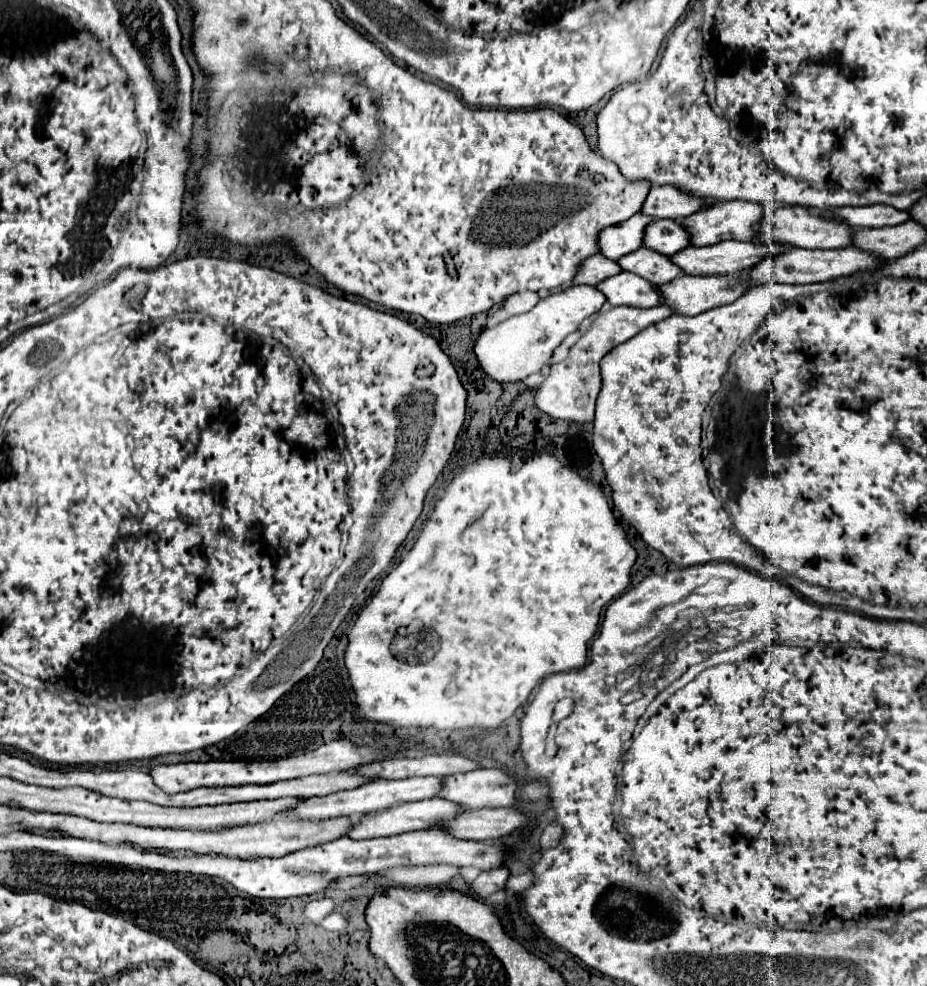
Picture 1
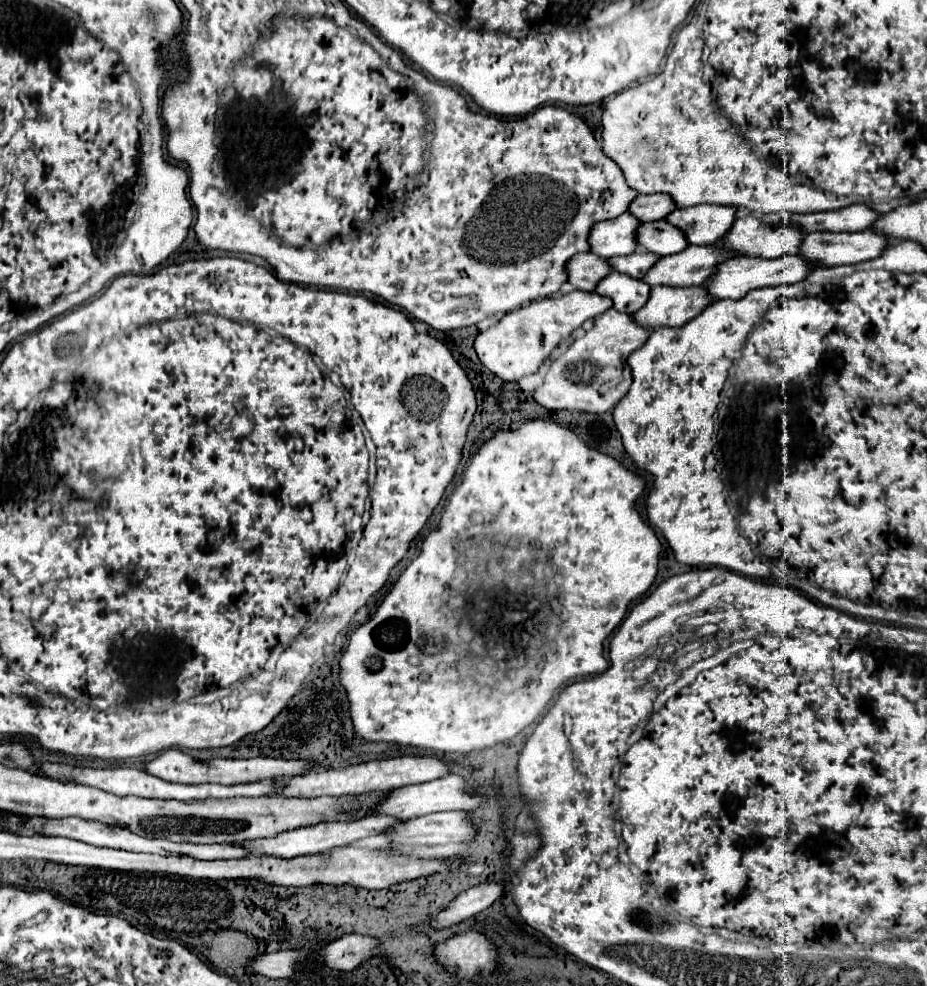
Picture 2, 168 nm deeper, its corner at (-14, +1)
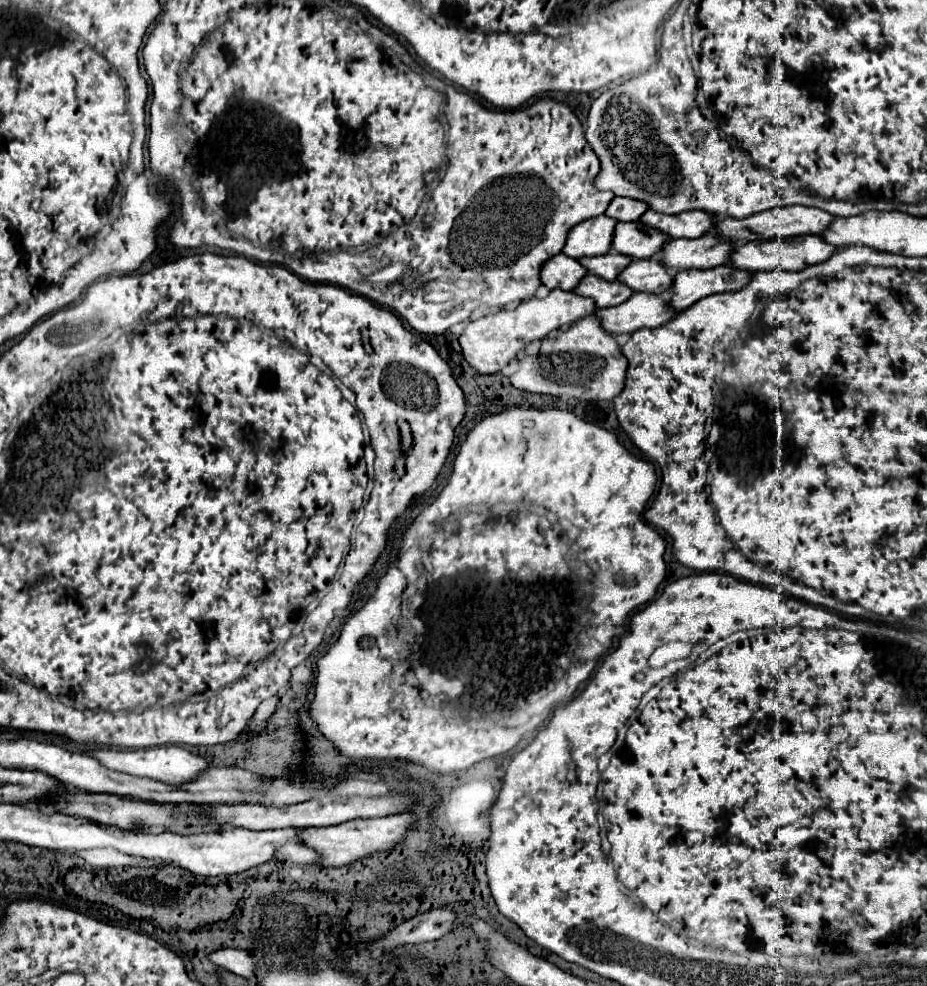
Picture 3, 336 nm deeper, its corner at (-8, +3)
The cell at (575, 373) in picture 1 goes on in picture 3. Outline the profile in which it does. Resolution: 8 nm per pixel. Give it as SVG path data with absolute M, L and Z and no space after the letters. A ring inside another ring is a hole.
M593 314L575 322L557 340L543 340L539 356L527 356L519 362L519 370L511 376L511 384L531 394L601 402L613 400L621 394L625 386L625 372L627 358L621 354L615 336L603 330L601 320Z

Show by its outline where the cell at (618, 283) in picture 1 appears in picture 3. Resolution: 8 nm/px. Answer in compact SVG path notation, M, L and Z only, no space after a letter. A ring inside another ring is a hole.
M587 274L579 286L575 288L575 292L579 296L585 298L593 298L593 302L597 304L597 308L611 308L611 306L619 306L621 302L625 302L633 290L629 290L629 286L621 286L621 282L613 280L603 280L597 278L595 274Z

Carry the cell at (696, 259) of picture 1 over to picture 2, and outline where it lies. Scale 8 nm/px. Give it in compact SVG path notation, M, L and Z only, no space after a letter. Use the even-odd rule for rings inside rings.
M687 246L679 254L659 258L643 276L643 282L649 286L701 286L715 266L727 258L733 258L731 252L719 252L715 246Z

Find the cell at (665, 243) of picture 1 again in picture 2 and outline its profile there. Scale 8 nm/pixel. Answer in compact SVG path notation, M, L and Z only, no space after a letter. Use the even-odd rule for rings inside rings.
M665 220L639 224L639 228L635 230L635 240L641 248L657 256L677 254L687 248L685 236L675 226L667 224Z

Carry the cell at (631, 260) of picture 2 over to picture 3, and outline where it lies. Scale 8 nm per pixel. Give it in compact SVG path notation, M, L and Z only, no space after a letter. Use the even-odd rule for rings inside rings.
M611 250L605 256L593 256L593 258L581 258L579 260L589 274L597 274L605 280L617 280L617 274L621 274L621 270L625 270L625 266L631 264L629 256L621 256L615 250Z

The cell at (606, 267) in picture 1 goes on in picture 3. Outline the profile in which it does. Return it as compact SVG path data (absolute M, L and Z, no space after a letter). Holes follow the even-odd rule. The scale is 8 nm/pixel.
M557 254L551 260L547 260L541 268L541 282L551 290L573 290L585 274L587 270L577 260L573 260L567 254Z

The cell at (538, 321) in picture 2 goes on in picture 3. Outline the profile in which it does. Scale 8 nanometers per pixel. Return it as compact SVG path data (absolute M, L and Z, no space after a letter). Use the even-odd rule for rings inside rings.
M551 290L547 298L531 298L521 302L515 310L505 310L497 314L483 316L467 324L463 334L459 336L461 352L465 360L479 372L479 374L495 374L505 368L515 356L525 350L525 346L533 340L545 338L551 330L569 326L579 318L595 314L597 306L589 298L581 298L575 292L565 290Z

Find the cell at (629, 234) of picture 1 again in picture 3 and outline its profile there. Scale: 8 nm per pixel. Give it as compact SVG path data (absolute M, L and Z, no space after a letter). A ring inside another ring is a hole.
M601 214L597 218L589 218L589 220L573 226L563 252L577 260L583 256L607 254L613 244L615 224L617 224L617 220L609 218L607 214Z

